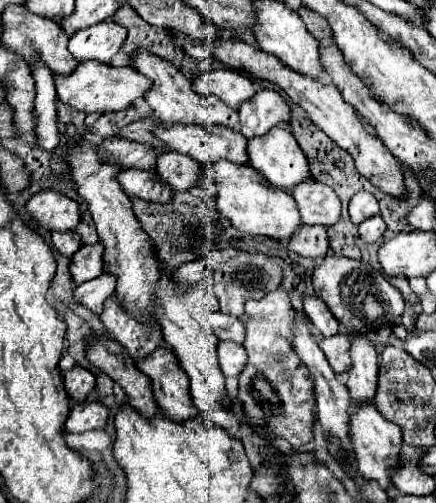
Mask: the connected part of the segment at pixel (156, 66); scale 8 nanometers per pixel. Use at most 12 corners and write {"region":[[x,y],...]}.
{"region":[[140,51],[130,63],[152,79],[144,95],[166,125],[224,125],[238,111],[202,97],[168,61]]}

